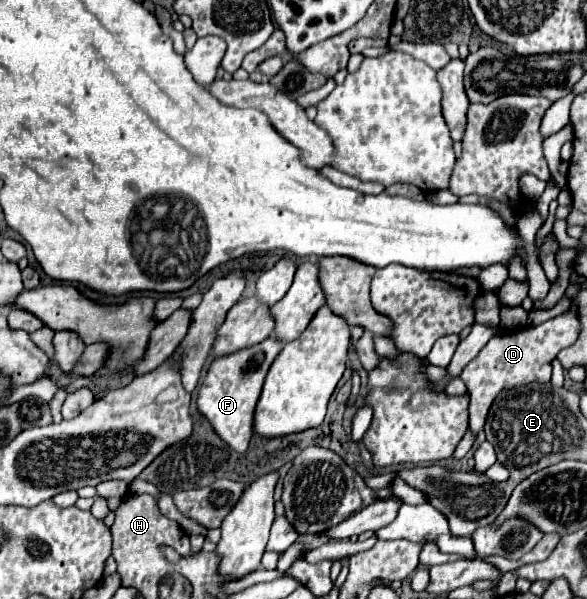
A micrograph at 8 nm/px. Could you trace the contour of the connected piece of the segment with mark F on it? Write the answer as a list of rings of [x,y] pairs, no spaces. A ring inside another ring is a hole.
[[[274,336],[266,338],[264,342],[250,346],[246,350],[216,358],[208,372],[206,378],[200,386],[198,392],[198,410],[202,412],[202,416],[212,424],[214,432],[230,446],[234,448],[238,454],[244,454],[248,448],[248,442],[252,438],[252,416],[254,416],[254,406],[260,398],[262,392],[262,384],[266,378],[266,372],[270,368],[270,364],[274,362],[274,358],[280,354],[282,350],[282,342],[276,340]]]

